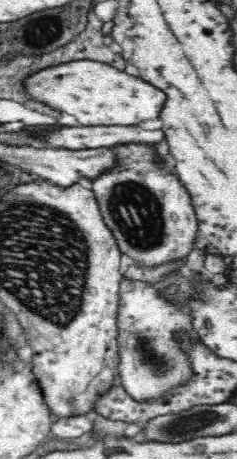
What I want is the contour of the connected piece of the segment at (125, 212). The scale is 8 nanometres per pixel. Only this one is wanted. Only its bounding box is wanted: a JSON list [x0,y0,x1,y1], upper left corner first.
[94,143,198,269]

